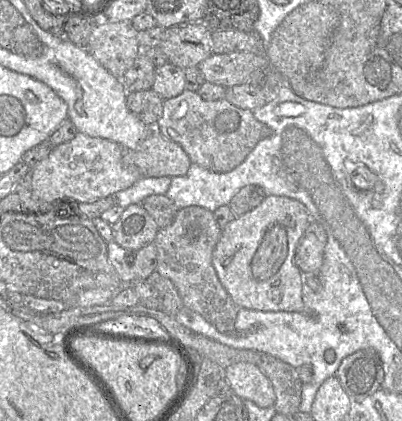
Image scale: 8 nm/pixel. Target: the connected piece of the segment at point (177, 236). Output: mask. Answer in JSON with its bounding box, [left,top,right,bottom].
[153,206,239,336]

